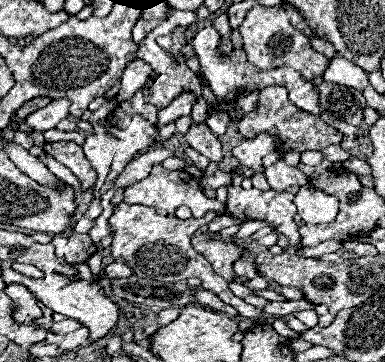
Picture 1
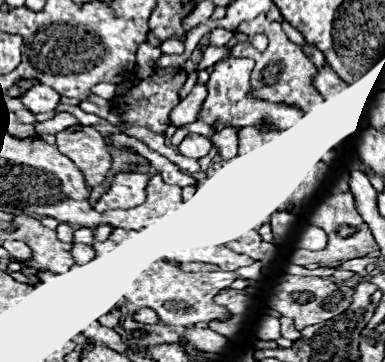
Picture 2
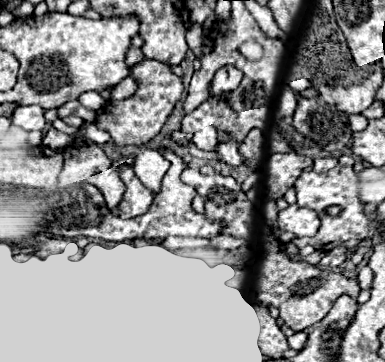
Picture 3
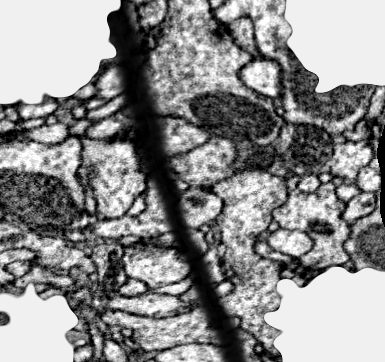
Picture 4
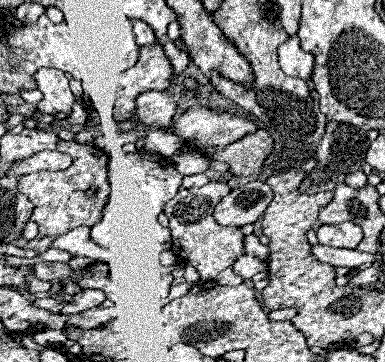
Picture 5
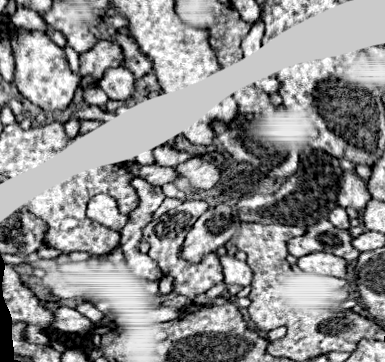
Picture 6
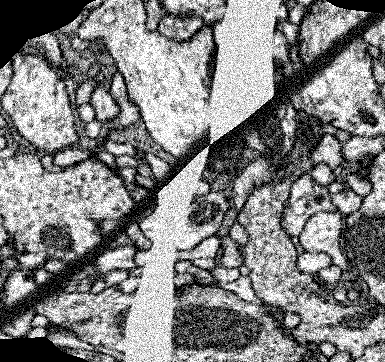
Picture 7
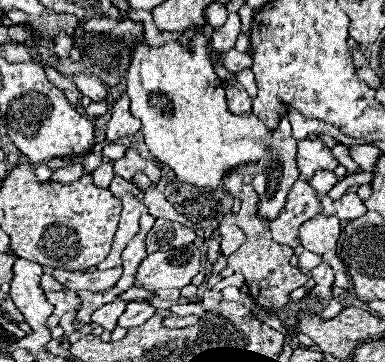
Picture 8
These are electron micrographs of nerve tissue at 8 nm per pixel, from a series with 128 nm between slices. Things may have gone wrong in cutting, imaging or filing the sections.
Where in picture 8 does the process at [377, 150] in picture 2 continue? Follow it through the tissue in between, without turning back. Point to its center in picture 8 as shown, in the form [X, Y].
[313, 156]

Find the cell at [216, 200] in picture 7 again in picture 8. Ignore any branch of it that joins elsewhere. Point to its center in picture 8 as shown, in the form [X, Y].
[176, 268]

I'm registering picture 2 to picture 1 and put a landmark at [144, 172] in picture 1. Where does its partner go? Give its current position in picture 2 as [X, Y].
[149, 190]

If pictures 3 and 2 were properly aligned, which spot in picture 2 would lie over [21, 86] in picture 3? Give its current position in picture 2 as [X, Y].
[21, 67]

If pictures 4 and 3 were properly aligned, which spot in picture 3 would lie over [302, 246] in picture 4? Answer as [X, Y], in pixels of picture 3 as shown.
[311, 229]

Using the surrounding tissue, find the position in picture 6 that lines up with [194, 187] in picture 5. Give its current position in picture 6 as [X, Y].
[177, 202]

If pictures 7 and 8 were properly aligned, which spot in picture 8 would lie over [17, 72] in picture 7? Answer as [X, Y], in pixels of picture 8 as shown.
[16, 80]

